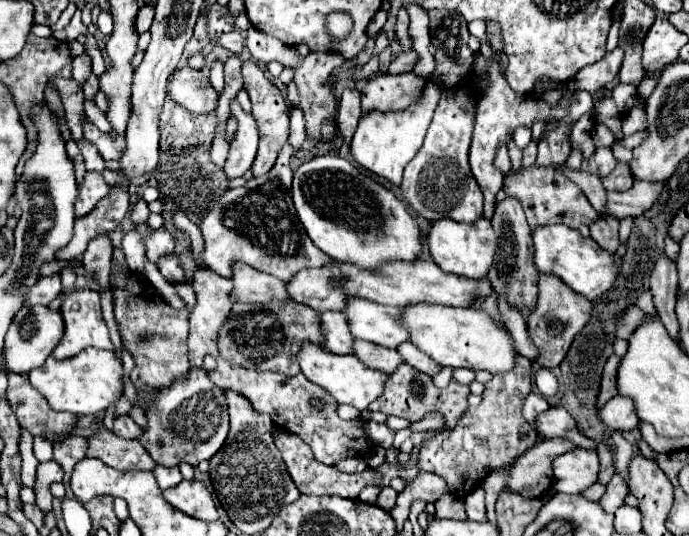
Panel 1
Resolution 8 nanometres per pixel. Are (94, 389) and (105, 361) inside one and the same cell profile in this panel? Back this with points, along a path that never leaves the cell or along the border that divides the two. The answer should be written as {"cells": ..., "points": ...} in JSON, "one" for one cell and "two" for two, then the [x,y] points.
{"cells":"one","points":[[96,375]]}

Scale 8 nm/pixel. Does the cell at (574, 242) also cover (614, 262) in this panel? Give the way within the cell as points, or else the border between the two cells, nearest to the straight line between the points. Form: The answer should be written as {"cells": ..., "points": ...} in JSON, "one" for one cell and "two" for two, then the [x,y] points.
{"cells":"one","points":[[592,259]]}

